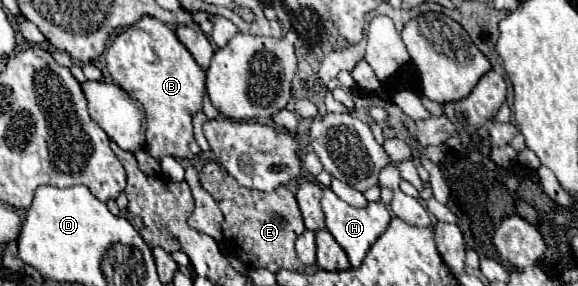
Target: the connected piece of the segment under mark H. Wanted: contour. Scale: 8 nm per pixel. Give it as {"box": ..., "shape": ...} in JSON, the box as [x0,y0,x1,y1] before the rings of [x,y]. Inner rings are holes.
{"box":[322,188,390,268],"shape":[[[324,188],[322,196],[322,210],[326,216],[326,228],[334,236],[334,240],[340,244],[340,248],[346,252],[352,268],[358,268],[362,260],[366,258],[370,246],[380,238],[380,234],[388,228],[390,224],[390,214],[382,202],[370,202],[364,208],[354,208],[340,200],[330,188]]]}

